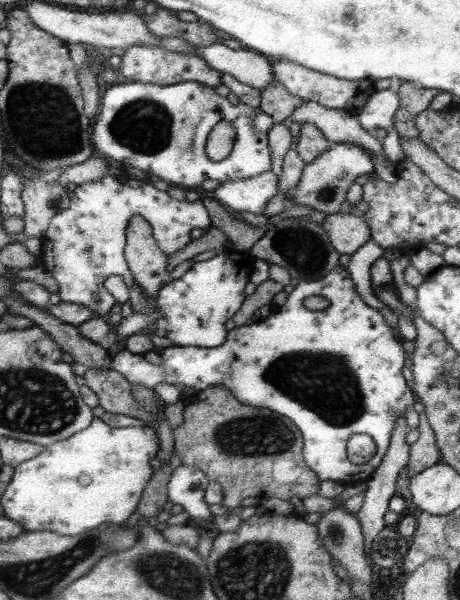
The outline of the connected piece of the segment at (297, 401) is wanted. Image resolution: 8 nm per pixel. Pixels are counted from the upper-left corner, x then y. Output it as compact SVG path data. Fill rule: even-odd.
M337 267L325 275L323 279L319 281L301 281L295 287L291 293L288 294L286 303L282 306L272 305L270 314L264 320L259 322L254 321L253 324L244 326L229 326L227 333L227 339L223 345L219 347L197 347L197 346L167 346L166 348L162 347L163 352L161 352L161 362L159 364L153 364L145 359L145 355L134 354L127 350L121 350L121 352L115 354L112 357L111 369L117 371L127 378L129 383L133 384L143 384L151 389L157 387L159 383L171 383L173 387L177 389L193 389L194 392L203 391L211 386L225 386L227 389L231 390L231 393L235 398L237 398L243 404L257 407L269 407L271 411L275 411L288 417L295 423L299 428L299 431L302 433L303 437L303 453L302 457L306 467L317 477L321 482L328 479L337 480L339 483L344 485L350 484L360 484L362 481L366 481L373 471L379 466L381 460L387 452L387 446L389 446L389 438L391 438L391 432L393 432L393 426L395 426L395 418L397 416L405 415L407 408L410 406L419 407L419 404L416 400L415 395L412 393L409 385L403 377L403 366L405 365L405 355L401 342L402 338L395 339L395 331L385 323L383 315L379 313L375 308L369 307L357 293L355 285L351 279L351 275L344 267ZM311 295L321 295L325 299L329 300L329 305L327 308L322 310L309 310L303 306L303 301ZM364 433L370 435L375 442L376 450L375 454L371 457L371 460L368 463L363 463L363 466L355 466L350 463L350 460L347 458L347 438L351 437L353 434Z

